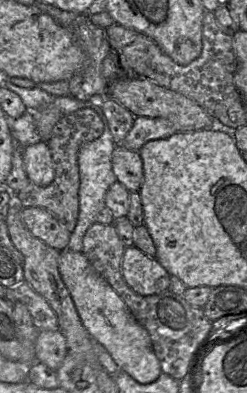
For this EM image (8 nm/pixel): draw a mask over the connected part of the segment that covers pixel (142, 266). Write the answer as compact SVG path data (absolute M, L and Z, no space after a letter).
M135 246L126 247L121 271L125 282L137 294L160 294L170 287L170 274L156 260Z

